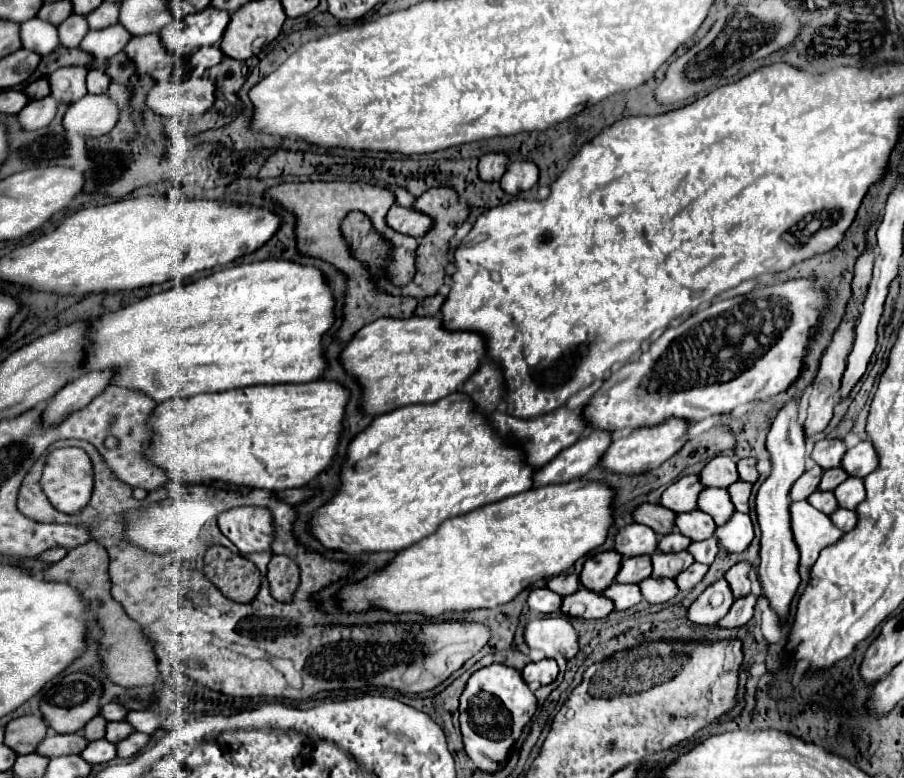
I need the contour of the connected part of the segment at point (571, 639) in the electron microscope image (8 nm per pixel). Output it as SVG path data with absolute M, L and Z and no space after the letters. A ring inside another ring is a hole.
M541 617L531 621L525 627L525 641L531 649L539 649L551 659L573 659L579 651L577 631L565 617Z

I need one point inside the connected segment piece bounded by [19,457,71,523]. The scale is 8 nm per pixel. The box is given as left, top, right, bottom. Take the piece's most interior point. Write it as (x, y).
(33, 502)

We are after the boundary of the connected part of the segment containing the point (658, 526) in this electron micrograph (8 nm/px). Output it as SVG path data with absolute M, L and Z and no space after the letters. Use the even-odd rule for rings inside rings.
M643 503L633 513L633 519L637 523L643 523L643 525L655 529L659 535L667 535L675 529L675 517L677 517L675 511L671 511L663 505L653 505L653 503Z

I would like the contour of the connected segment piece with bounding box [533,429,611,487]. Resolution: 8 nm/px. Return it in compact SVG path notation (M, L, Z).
M591 429L585 437L581 437L575 445L563 449L551 463L535 473L533 487L565 483L583 477L589 469L597 467L603 459L603 451L611 445L611 433L603 429Z

